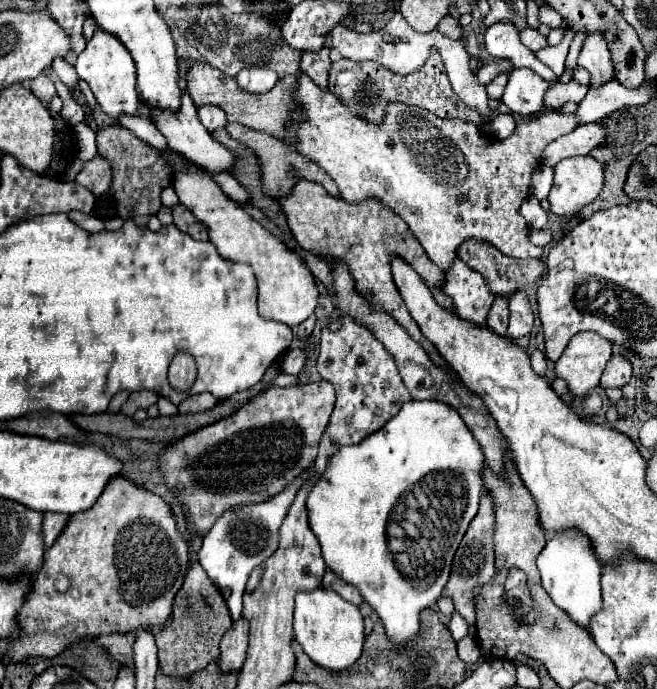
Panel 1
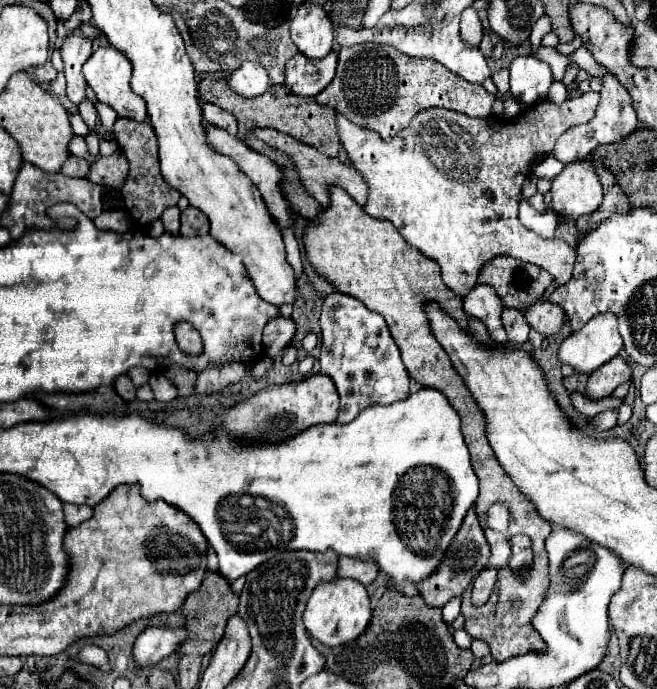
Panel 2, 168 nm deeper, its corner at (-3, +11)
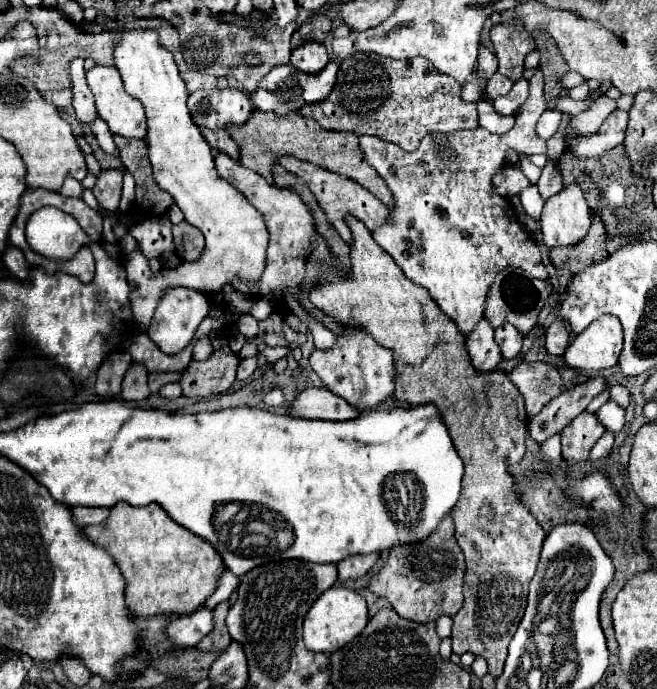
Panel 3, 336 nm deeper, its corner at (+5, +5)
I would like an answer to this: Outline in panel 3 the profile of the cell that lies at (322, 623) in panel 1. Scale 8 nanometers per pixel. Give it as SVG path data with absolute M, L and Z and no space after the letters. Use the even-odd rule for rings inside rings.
M330 587L320 595L304 619L304 643L316 653L334 653L350 643L368 623L368 607L362 595L348 587Z

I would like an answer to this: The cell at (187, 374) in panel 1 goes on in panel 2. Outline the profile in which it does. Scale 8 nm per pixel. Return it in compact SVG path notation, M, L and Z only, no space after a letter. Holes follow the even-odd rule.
M178 323L176 329L176 343L178 347L190 355L190 357L198 357L202 353L202 341L200 341L200 335L196 333L196 329L190 325L190 323Z

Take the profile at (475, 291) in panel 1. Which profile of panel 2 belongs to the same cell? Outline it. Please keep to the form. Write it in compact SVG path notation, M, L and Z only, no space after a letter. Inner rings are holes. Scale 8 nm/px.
M474 285L472 291L464 297L464 311L476 319L480 319L492 341L494 343L508 343L506 339L506 331L502 327L502 321L500 321L500 313L502 313L504 305L500 303L500 297L496 297L496 293L492 293L492 289L488 289L488 285Z

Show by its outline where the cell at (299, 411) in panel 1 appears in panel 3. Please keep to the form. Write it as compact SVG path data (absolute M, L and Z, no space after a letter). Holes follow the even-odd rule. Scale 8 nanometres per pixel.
M306 389L292 401L290 415L304 419L322 419L322 421L350 421L360 415L354 409L356 407L348 405L344 399L340 399L330 391Z

